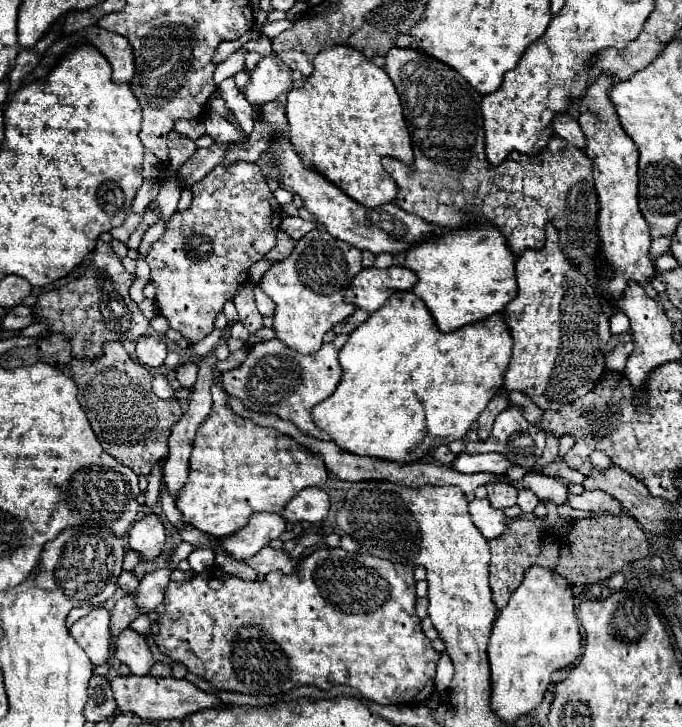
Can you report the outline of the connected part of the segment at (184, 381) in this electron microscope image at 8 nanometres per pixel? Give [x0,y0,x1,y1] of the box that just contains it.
[177,362,197,388]

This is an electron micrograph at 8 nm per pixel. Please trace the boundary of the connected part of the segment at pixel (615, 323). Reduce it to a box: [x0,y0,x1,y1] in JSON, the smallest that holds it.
[611,312,629,334]

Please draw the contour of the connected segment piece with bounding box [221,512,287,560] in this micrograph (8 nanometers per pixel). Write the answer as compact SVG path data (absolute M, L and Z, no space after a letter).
M259 512L251 516L251 522L243 530L223 538L221 544L235 560L243 560L255 556L261 548L265 548L271 540L279 538L285 530L287 520L281 514Z

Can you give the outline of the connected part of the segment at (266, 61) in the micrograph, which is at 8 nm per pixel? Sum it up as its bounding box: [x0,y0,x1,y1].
[245,54,293,106]

